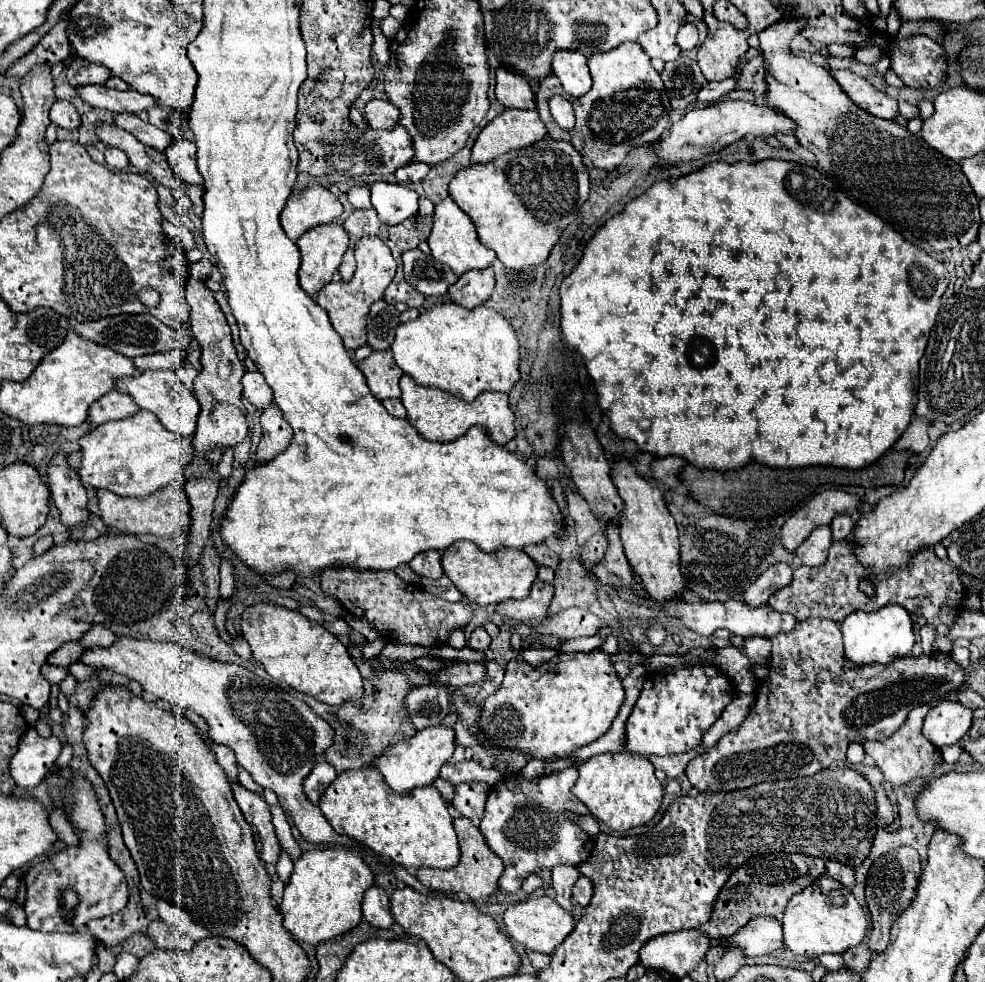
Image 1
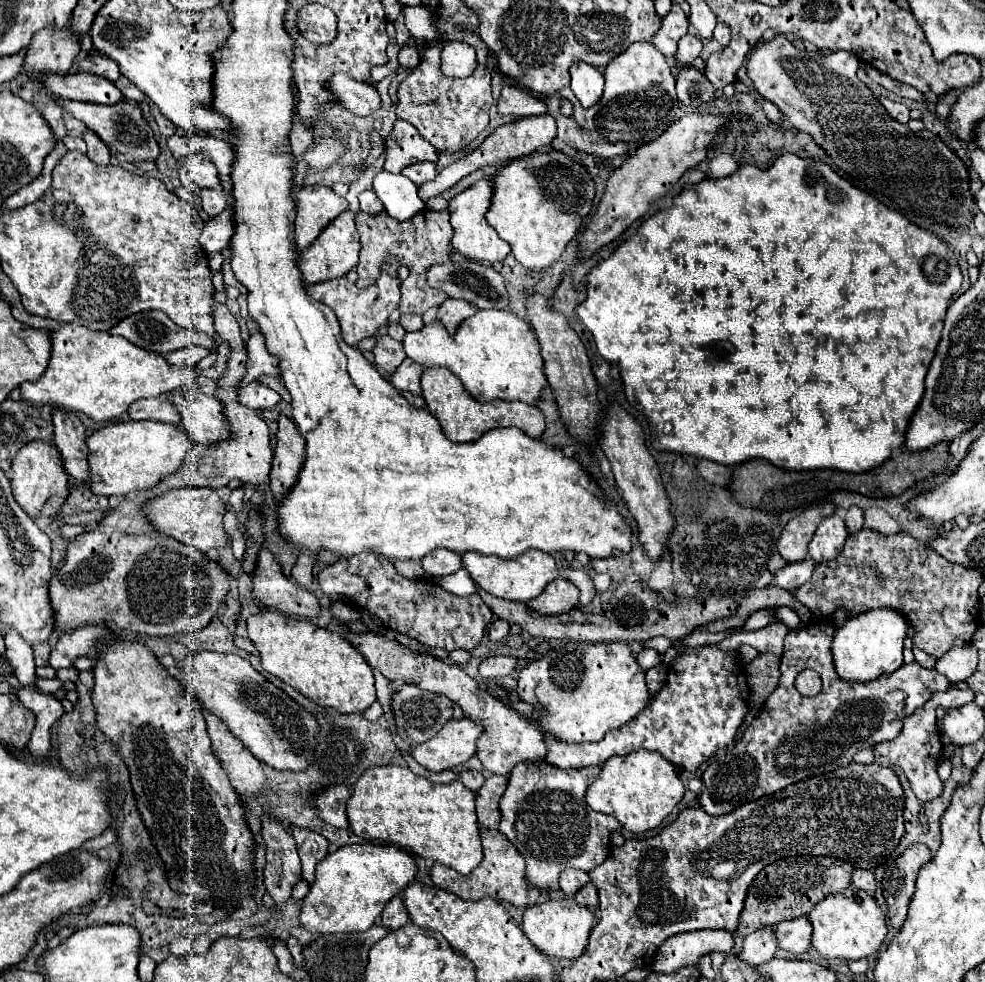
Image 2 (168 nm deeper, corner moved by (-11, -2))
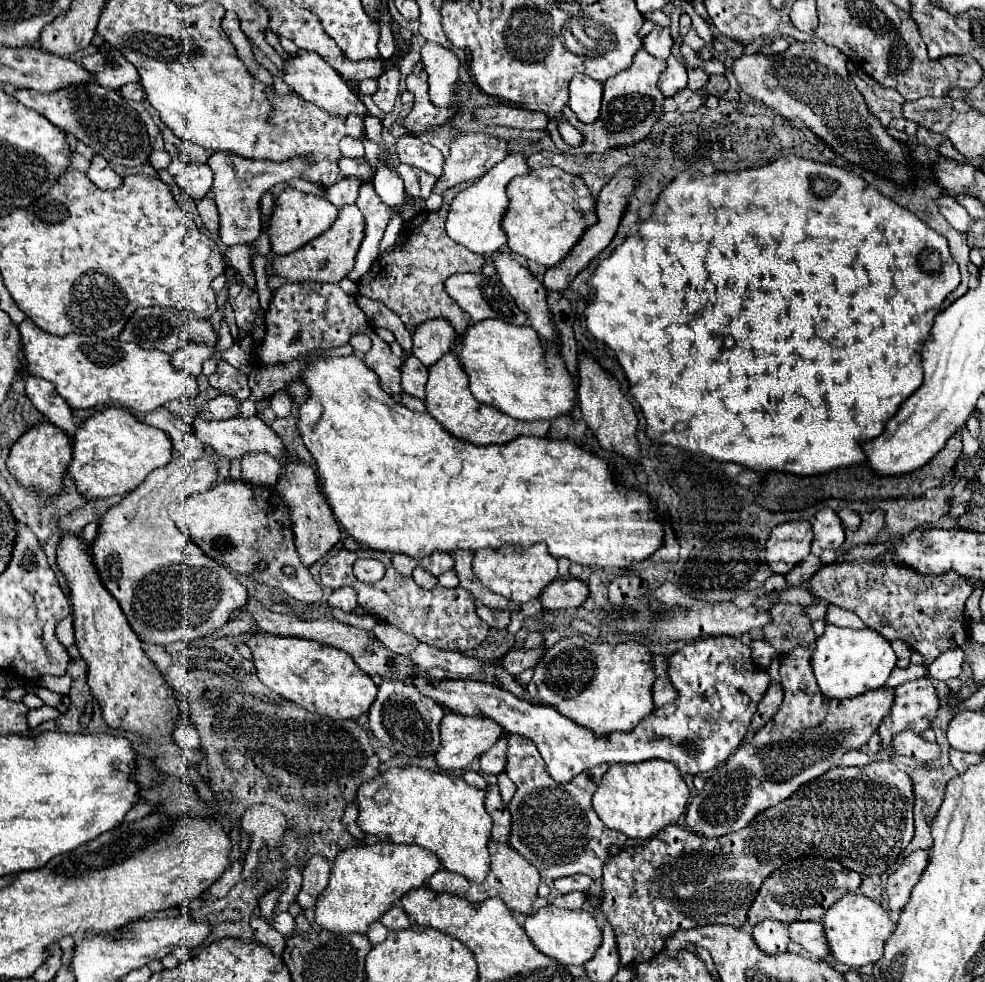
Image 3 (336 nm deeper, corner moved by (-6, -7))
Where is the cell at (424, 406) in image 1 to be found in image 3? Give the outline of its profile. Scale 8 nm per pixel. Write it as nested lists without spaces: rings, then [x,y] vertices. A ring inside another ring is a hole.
[[[455,354],[443,356],[439,362],[429,366],[429,382],[427,382],[427,396],[425,396],[425,406],[427,412],[455,438],[461,438],[463,442],[471,444],[505,444],[511,442],[517,436],[535,436],[535,438],[545,438],[549,430],[547,420],[535,420],[535,422],[525,422],[511,418],[503,412],[499,412],[493,406],[481,404],[473,398],[469,392],[469,380],[467,374],[463,372],[461,364],[457,362]]]

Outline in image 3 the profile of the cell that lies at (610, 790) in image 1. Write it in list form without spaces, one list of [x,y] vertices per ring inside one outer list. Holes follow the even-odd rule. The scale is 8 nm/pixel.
[[[647,760],[641,764],[613,764],[603,774],[595,794],[593,808],[607,828],[619,830],[629,838],[651,838],[667,824],[679,820],[685,812],[689,788],[679,770],[665,760]]]

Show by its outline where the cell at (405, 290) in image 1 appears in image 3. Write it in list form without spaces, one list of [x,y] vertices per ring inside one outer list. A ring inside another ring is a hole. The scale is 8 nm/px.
[[[447,204],[439,212],[423,212],[413,216],[405,226],[405,234],[399,236],[395,248],[389,254],[381,254],[373,262],[371,270],[357,282],[357,288],[361,296],[385,302],[411,330],[425,320],[445,318],[455,326],[457,334],[461,334],[471,324],[471,318],[447,296],[443,280],[461,270],[481,272],[485,258],[471,254],[471,250],[459,246],[447,236],[445,216]]]

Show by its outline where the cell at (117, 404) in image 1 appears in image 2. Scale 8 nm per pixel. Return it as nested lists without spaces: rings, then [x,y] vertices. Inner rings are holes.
[[[162,393],[160,397],[136,401],[130,407],[130,419],[154,419],[154,421],[162,421],[162,423],[180,425],[180,413],[176,407],[172,407],[168,393]]]

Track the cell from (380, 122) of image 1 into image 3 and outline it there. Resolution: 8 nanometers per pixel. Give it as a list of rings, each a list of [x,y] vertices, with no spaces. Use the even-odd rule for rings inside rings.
[[[301,50],[301,54],[293,56],[287,64],[285,64],[285,76],[283,76],[285,84],[289,84],[291,90],[295,90],[303,100],[319,106],[321,110],[325,110],[327,114],[333,116],[349,116],[349,114],[359,114],[361,118],[369,116],[369,110],[365,108],[365,104],[359,100],[359,96],[345,84],[345,80],[315,52],[307,52]]]

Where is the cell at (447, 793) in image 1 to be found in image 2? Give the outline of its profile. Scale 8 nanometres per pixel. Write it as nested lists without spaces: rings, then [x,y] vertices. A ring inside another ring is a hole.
[[[466,769],[466,771],[462,771],[460,773],[460,781],[468,787],[468,789],[472,789],[472,791],[478,791],[482,785],[484,785],[484,775],[482,773],[478,773],[476,769]]]

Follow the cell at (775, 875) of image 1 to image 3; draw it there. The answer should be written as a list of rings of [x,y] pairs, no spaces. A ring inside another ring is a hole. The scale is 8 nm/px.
[[[803,850],[799,858],[793,858],[765,878],[757,898],[751,904],[747,922],[749,926],[755,926],[763,920],[777,920],[785,924],[797,920],[821,920],[831,904],[835,904],[847,892],[857,892],[857,888],[857,872],[847,870],[833,858],[825,858],[821,852]]]

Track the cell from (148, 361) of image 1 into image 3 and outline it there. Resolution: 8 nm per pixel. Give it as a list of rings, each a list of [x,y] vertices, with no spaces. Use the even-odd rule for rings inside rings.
[[[191,344],[191,346],[185,346],[181,350],[177,350],[173,356],[171,356],[171,364],[177,368],[177,370],[185,370],[189,372],[191,376],[199,376],[201,374],[201,364],[211,358],[211,348],[203,346],[203,344]]]

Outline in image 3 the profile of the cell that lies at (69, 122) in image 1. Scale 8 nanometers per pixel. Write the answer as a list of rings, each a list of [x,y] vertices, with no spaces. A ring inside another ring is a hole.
[[[99,154],[93,156],[91,166],[89,166],[89,170],[87,170],[87,176],[89,176],[89,180],[91,180],[95,186],[99,186],[101,190],[107,190],[107,188],[113,190],[113,188],[117,188],[119,182],[121,182],[121,176],[117,176],[117,174],[111,170],[109,162],[107,162],[103,156],[99,156]]]

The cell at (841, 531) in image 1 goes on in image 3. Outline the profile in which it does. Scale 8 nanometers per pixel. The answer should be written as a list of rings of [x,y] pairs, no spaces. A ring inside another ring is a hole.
[[[843,508],[843,510],[839,512],[839,518],[841,518],[843,526],[845,526],[847,530],[851,530],[851,532],[855,532],[855,530],[859,528],[859,524],[861,524],[859,514],[857,514],[855,510],[851,510],[851,508]]]

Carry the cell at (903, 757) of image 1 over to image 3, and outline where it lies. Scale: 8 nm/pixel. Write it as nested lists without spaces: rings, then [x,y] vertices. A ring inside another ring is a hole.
[[[919,678],[897,686],[895,696],[897,698],[895,698],[895,706],[891,708],[891,714],[883,718],[879,726],[883,754],[889,758],[897,756],[897,752],[891,746],[897,732],[903,730],[913,730],[915,734],[925,732],[927,728],[931,728],[931,720],[941,708],[939,696],[927,678]]]

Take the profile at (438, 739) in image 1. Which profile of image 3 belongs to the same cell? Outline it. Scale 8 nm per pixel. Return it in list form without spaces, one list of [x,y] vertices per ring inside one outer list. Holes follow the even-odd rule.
[[[449,712],[445,714],[443,722],[441,722],[441,746],[435,754],[437,766],[441,770],[461,770],[467,768],[475,758],[479,758],[485,750],[489,750],[499,736],[503,736],[505,730],[493,722],[491,718],[479,718],[479,716],[463,716],[463,714],[455,714]]]

